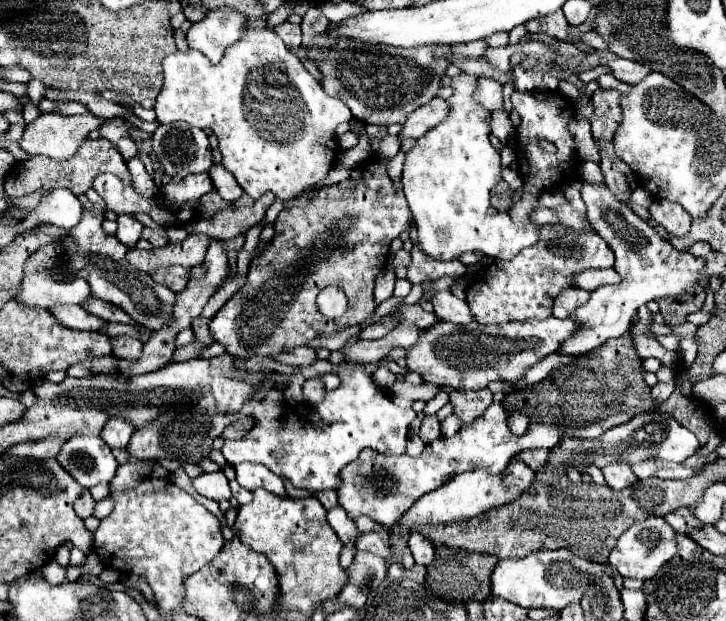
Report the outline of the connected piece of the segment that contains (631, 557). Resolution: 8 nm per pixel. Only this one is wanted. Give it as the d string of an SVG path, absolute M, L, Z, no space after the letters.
M652 516L646 518L642 522L636 522L634 526L630 526L620 538L618 544L614 546L614 550L610 552L610 560L608 564L612 568L616 568L624 578L640 578L640 580L648 580L652 578L660 566L664 562L668 562L672 556L676 554L676 532L664 522L664 518Z

